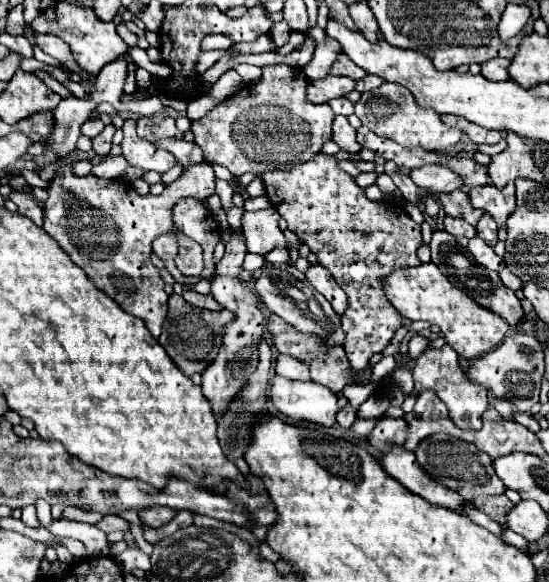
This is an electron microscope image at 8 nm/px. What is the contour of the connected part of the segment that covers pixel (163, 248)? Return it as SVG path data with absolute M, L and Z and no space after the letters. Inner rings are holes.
M167 234L167 236L159 236L155 242L153 242L153 252L165 262L165 268L173 274L173 278L179 282L179 284L197 284L201 278L189 278L189 276L183 276L177 266L175 266L175 256L177 256L177 240L175 236Z

